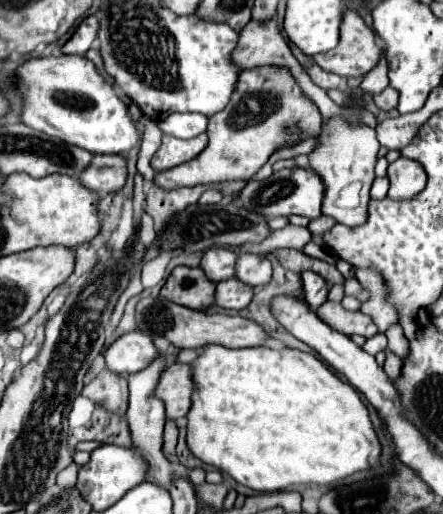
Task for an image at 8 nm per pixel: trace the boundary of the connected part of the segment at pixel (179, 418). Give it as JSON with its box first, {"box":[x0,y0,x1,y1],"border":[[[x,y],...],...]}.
{"box":[157,363,195,427],"border":[[[173,363],[161,375],[157,385],[157,397],[163,399],[167,407],[167,417],[171,417],[178,427],[187,424],[187,411],[191,409],[191,395],[195,393],[193,367],[189,363]]]}

